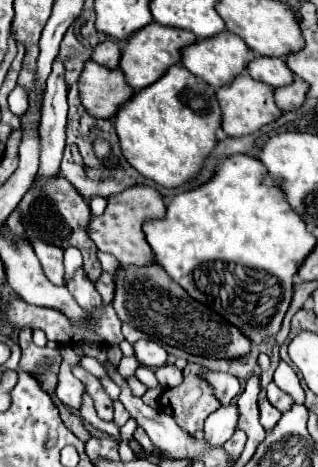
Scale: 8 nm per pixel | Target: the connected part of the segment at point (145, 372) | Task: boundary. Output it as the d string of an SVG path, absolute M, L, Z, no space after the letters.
M140 365L140 367L136 369L136 377L138 377L144 385L148 385L148 389L160 387L160 383L158 383L158 379L156 379L156 375L154 375L154 369L150 369L150 367Z

